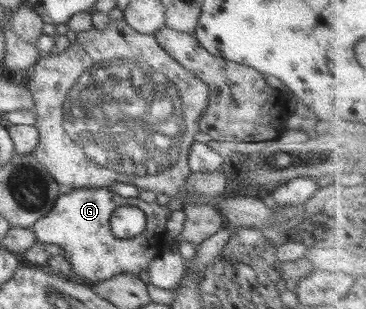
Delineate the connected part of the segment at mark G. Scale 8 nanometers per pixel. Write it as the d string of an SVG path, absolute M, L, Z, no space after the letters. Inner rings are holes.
M79 188L60 193L53 209L40 217L31 228L37 241L59 245L63 249L63 257L71 264L74 279L96 283L121 273L138 275L143 269L147 270L162 252L164 231L171 212L167 206L157 202L147 203L139 197L121 197L110 188ZM123 206L138 207L145 212L148 223L136 240L121 239L112 234L111 216L117 207Z

